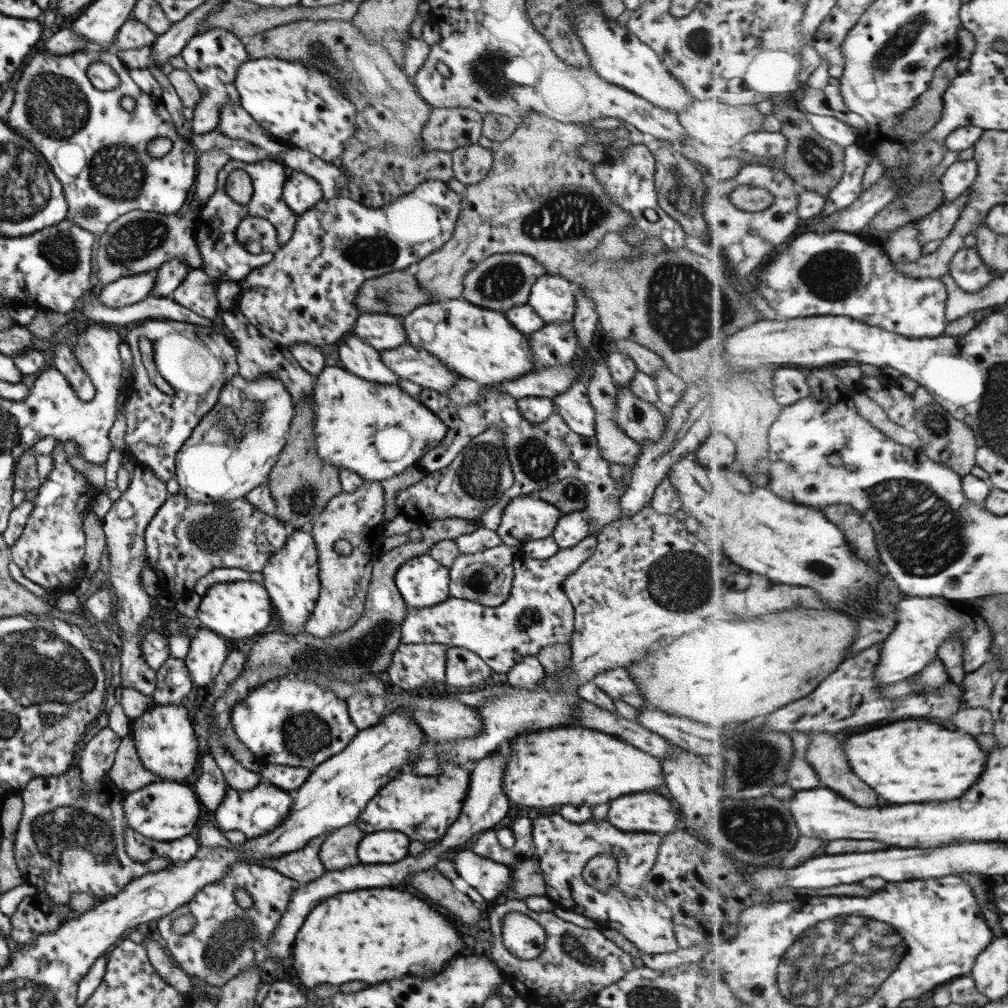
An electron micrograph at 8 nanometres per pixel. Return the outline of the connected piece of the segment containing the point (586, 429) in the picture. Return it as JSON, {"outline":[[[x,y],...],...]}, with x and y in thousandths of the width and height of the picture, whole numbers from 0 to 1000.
{"outline":[[[570,377],[561,388],[547,396],[549,405],[553,408],[563,425],[570,431],[588,433],[588,404],[581,390],[580,377]]]}

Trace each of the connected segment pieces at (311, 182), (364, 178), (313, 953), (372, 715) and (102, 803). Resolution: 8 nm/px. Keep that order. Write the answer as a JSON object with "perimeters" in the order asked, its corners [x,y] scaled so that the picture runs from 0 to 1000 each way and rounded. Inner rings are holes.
{"perimeters":[[[[288,169],[279,189],[279,198],[289,206],[289,210],[298,213],[311,205],[319,196],[317,182],[309,175]]],[[[351,135],[340,142],[338,150],[338,169],[346,175],[343,188],[348,198],[355,199],[364,206],[376,206],[398,193],[408,190],[416,182],[423,179],[437,179],[442,182],[448,175],[446,152],[424,149],[414,155],[366,147]]],[[[360,881],[354,885],[336,885],[336,889],[328,889],[318,893],[299,917],[293,938],[291,938],[291,960],[298,974],[305,981],[315,976],[342,976],[348,972],[360,972],[364,976],[374,976],[386,970],[400,969],[406,964],[406,958],[422,958],[424,965],[432,966],[443,956],[449,948],[461,942],[457,937],[457,924],[449,921],[453,916],[448,912],[441,913],[438,907],[428,903],[416,891],[388,883],[388,881]]],[[[352,687],[342,696],[345,712],[355,724],[374,719],[378,706],[382,704],[382,696],[376,690]]],[[[70,754],[66,765],[59,768],[58,770],[37,770],[33,772],[19,787],[23,804],[21,805],[21,812],[19,813],[19,817],[15,828],[13,828],[13,848],[14,854],[19,862],[21,871],[25,876],[35,880],[36,882],[43,882],[47,886],[47,890],[51,892],[51,895],[55,897],[64,898],[68,893],[70,885],[84,885],[84,887],[90,887],[93,891],[103,892],[108,889],[112,889],[122,880],[126,879],[130,873],[142,869],[149,865],[154,865],[156,863],[164,862],[168,858],[172,858],[168,853],[165,852],[151,852],[148,854],[132,854],[124,845],[123,845],[123,833],[122,833],[122,821],[125,819],[124,813],[122,812],[122,792],[126,790],[126,786],[122,786],[118,783],[112,776],[105,773],[105,770],[102,773],[97,774],[95,778],[91,781],[89,786],[83,786],[83,777],[79,772],[79,762],[76,757]]]]}

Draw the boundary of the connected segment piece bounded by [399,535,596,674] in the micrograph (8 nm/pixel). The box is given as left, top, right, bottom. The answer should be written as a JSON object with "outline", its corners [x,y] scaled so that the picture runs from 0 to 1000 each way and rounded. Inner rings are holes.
{"outline":[[[581,532],[566,544],[554,546],[549,552],[531,556],[514,549],[510,552],[508,575],[503,593],[493,601],[485,602],[468,595],[443,592],[428,602],[404,602],[398,616],[396,637],[398,639],[436,638],[444,642],[457,642],[469,647],[493,669],[502,669],[510,659],[521,651],[532,651],[537,643],[547,639],[565,639],[569,622],[569,605],[559,587],[559,573],[570,567],[570,563],[582,556],[589,547],[590,532]]]}

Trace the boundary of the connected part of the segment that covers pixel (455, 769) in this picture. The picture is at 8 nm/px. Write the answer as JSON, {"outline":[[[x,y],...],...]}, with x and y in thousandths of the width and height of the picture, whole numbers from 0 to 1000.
{"outline":[[[442,757],[434,759],[438,765],[436,769],[396,767],[364,795],[362,802],[350,813],[352,819],[362,828],[374,824],[394,824],[399,825],[407,834],[422,836],[437,832],[443,820],[455,810],[464,782],[464,766],[468,760]]]}

